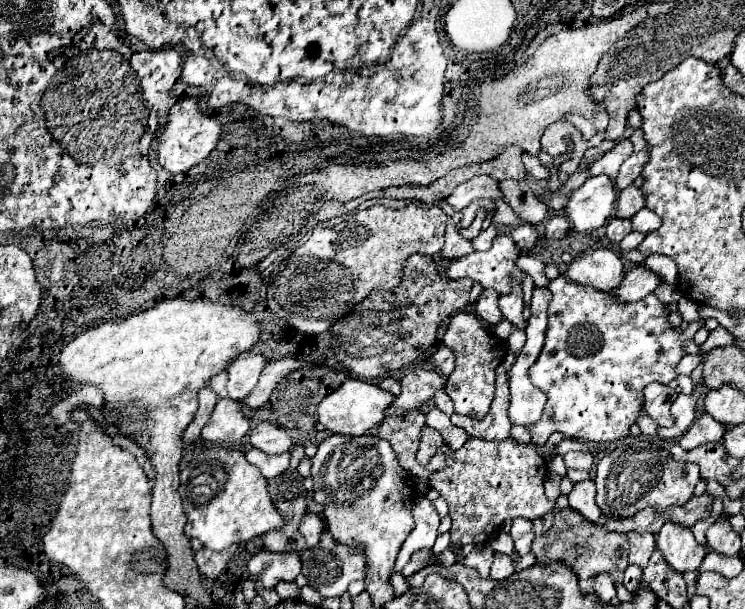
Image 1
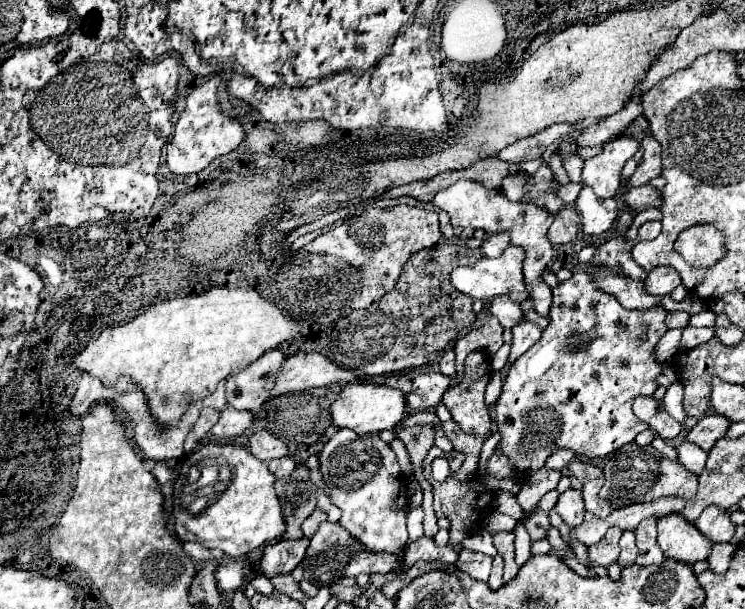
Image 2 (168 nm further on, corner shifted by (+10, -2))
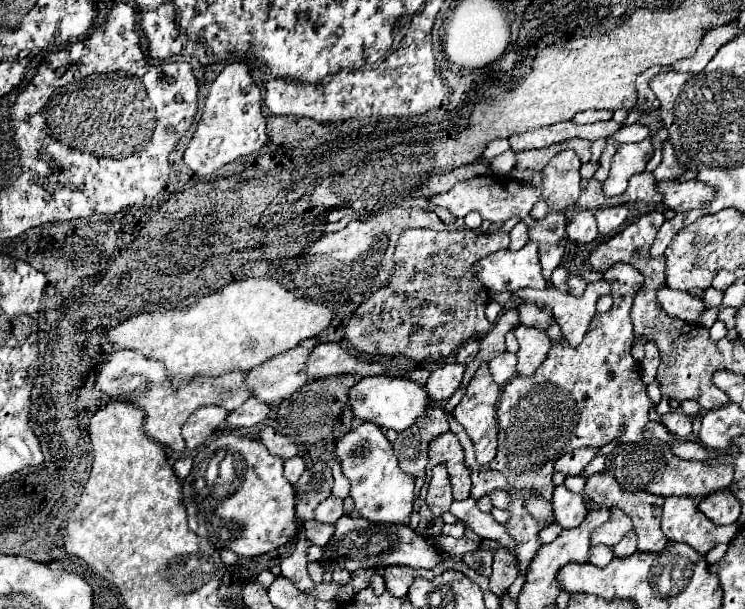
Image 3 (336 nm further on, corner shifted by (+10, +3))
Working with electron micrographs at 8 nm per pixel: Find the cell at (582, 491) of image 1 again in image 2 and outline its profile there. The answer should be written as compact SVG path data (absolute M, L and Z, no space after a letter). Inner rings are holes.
M568 489L558 497L556 503L556 513L562 517L562 521L568 527L578 527L584 521L584 501L582 501L582 491L578 489Z

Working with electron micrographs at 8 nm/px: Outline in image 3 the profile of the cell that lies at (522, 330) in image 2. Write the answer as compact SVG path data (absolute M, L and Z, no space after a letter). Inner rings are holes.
M518 326L514 330L520 350L518 350L518 376L532 376L538 366L546 360L552 342L546 336L546 332L538 328L528 328L528 326Z

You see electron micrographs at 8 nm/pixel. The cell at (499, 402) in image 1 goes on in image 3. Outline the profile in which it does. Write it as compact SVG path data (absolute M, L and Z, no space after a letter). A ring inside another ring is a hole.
M430 408L428 416L418 420L414 428L400 432L394 446L400 468L416 478L424 478L424 468L428 464L428 446L438 436L450 430L446 414L442 408Z

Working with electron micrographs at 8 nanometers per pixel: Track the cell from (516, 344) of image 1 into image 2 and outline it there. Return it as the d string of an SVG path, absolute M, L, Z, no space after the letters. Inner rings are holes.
M504 343L494 355L492 355L492 369L502 371L508 363L508 355L510 355L510 343Z

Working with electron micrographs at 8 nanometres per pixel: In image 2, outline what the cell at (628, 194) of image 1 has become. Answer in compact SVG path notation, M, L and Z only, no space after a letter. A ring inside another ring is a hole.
M642 185L642 187L632 187L624 191L624 203L628 209L632 211L644 211L650 207L658 207L658 191L650 185Z

